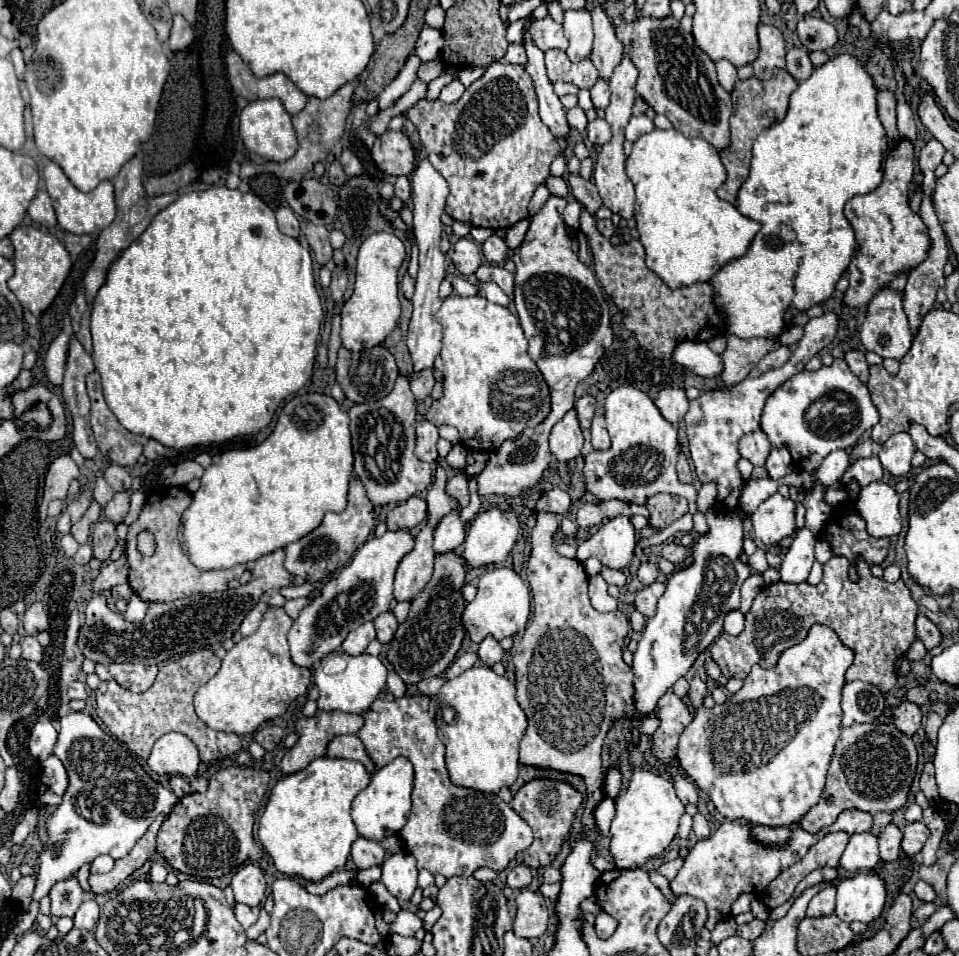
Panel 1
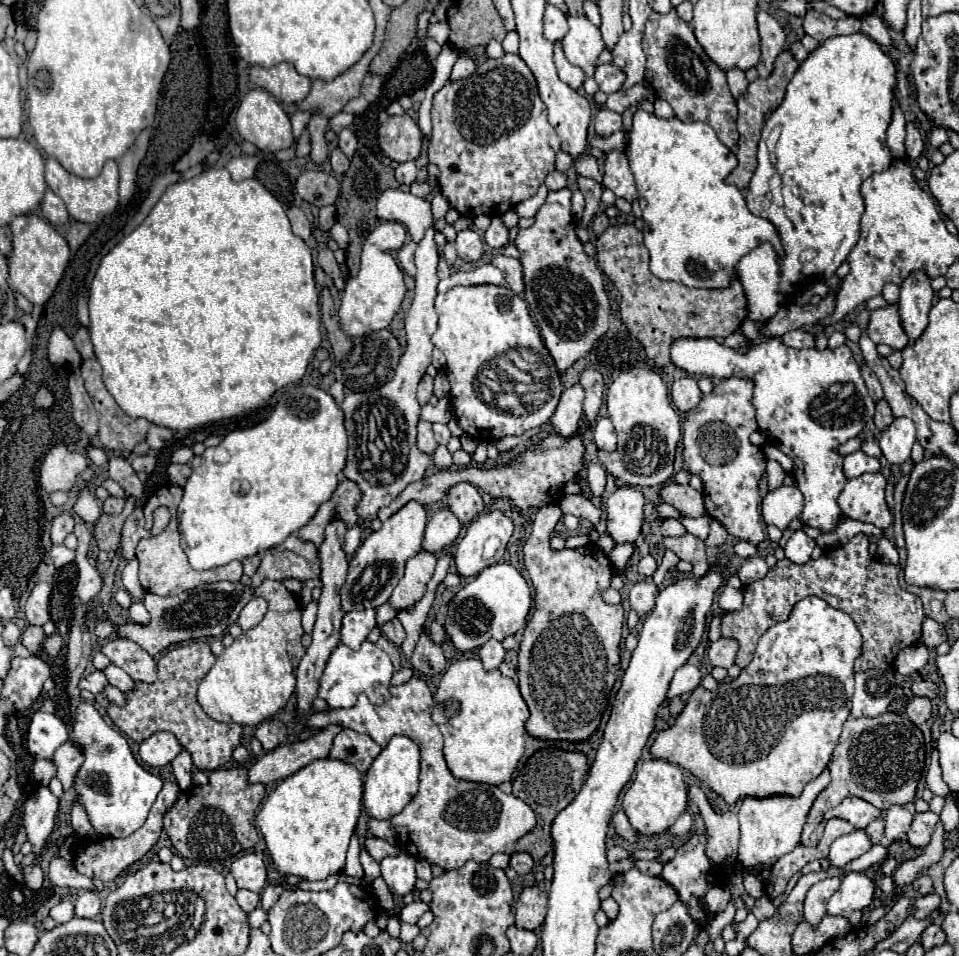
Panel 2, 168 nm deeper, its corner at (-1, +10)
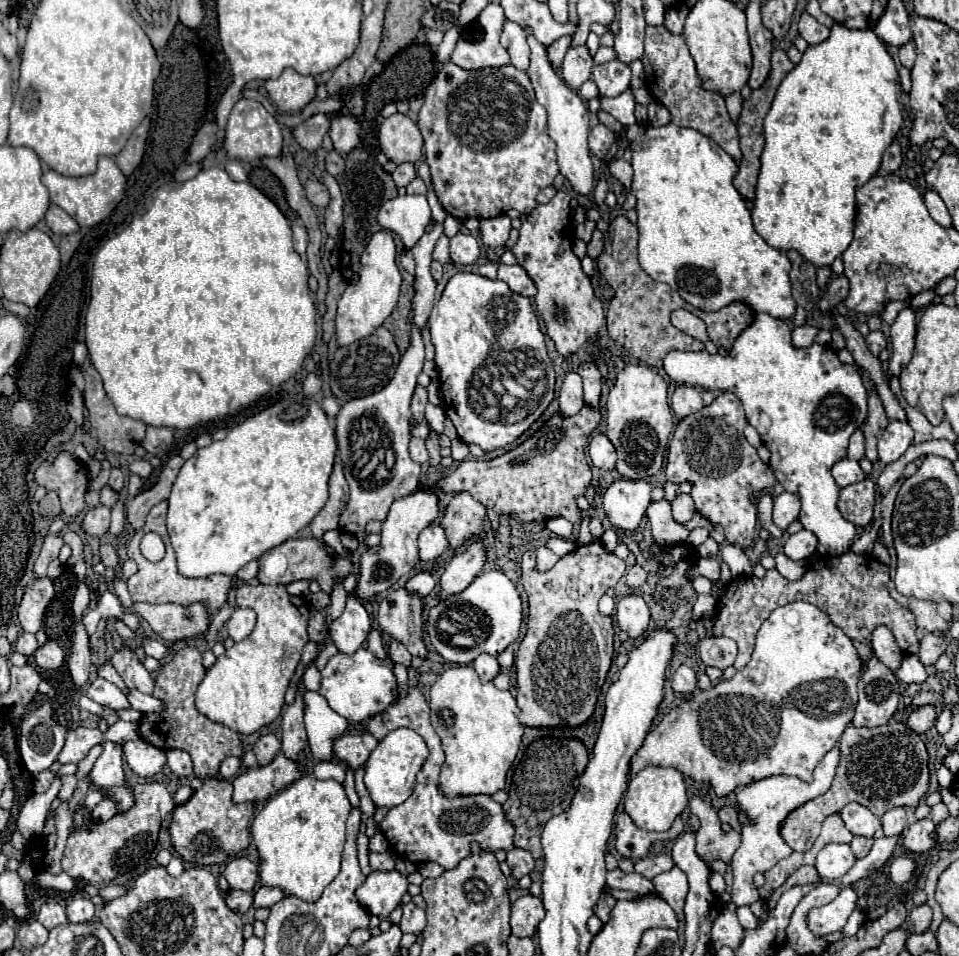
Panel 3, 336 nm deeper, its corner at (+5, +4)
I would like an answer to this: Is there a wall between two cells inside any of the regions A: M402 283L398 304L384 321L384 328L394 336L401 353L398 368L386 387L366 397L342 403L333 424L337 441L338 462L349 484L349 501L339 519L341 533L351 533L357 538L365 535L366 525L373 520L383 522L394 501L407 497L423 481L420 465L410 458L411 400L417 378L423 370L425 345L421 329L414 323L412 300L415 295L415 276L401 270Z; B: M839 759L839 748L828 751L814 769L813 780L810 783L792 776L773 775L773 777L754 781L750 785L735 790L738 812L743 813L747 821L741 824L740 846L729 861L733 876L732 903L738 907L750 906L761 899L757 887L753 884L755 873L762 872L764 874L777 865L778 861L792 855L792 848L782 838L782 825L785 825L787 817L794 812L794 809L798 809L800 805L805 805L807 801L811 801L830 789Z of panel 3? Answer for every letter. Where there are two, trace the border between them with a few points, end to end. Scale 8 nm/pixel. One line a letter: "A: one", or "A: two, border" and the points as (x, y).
A: two, border (411, 308), (407, 315), (410, 327), (409, 342), (402, 354)
B: one

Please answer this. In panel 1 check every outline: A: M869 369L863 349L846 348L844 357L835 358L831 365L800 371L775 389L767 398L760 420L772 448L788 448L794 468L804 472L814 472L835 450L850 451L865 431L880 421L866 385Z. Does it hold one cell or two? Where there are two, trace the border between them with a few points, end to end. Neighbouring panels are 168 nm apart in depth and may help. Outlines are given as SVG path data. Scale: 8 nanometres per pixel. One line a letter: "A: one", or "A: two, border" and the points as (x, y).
A: two, border (842, 359), (846, 362), (848, 368), (865, 384)

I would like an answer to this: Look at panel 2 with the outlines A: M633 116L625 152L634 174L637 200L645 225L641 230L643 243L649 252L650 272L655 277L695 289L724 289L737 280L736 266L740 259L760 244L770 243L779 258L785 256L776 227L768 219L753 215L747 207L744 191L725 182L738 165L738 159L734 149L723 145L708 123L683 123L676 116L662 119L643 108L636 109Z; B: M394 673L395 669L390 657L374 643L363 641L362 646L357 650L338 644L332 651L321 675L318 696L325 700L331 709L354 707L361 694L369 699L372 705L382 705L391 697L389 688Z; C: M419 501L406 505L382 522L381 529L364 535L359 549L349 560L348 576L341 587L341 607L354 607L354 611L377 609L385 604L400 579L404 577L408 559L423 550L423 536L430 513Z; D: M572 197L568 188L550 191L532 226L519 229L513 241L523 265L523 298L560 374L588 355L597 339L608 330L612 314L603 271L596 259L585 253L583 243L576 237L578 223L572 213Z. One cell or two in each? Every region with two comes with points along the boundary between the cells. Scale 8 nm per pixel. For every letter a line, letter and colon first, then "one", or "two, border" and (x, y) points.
A: one
B: one
C: one
D: one

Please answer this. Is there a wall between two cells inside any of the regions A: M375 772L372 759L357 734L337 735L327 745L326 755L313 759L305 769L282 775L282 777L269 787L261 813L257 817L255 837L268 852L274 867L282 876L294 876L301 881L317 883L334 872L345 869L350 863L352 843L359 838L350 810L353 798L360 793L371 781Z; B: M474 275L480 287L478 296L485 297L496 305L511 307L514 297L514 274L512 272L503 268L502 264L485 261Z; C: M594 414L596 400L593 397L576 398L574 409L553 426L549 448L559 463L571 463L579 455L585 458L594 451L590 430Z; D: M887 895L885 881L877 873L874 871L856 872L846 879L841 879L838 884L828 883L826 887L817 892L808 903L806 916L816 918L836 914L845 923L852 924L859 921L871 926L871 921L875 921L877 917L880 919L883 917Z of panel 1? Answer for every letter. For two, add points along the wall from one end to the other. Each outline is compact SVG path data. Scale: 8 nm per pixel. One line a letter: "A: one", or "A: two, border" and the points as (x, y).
A: two, border (326, 755), (358, 760), (371, 774)
B: two, border (478, 284), (480, 282), (493, 281), (511, 298)
C: two, border (574, 408), (583, 438), (580, 450), (581, 455)
D: two, border (836, 884), (835, 899), (834, 913)

